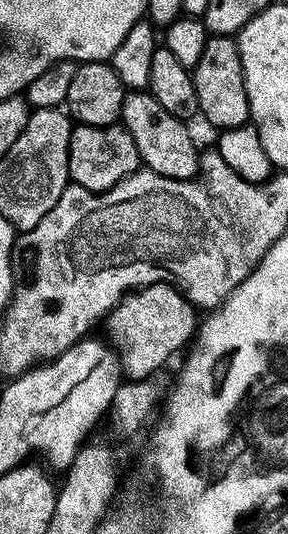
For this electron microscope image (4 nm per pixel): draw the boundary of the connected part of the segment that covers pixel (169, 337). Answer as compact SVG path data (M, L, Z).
M153 283L129 292L106 316L106 325L108 340L118 353L124 376L131 381L143 380L158 374L177 351L190 344L199 327L199 313L176 287Z

